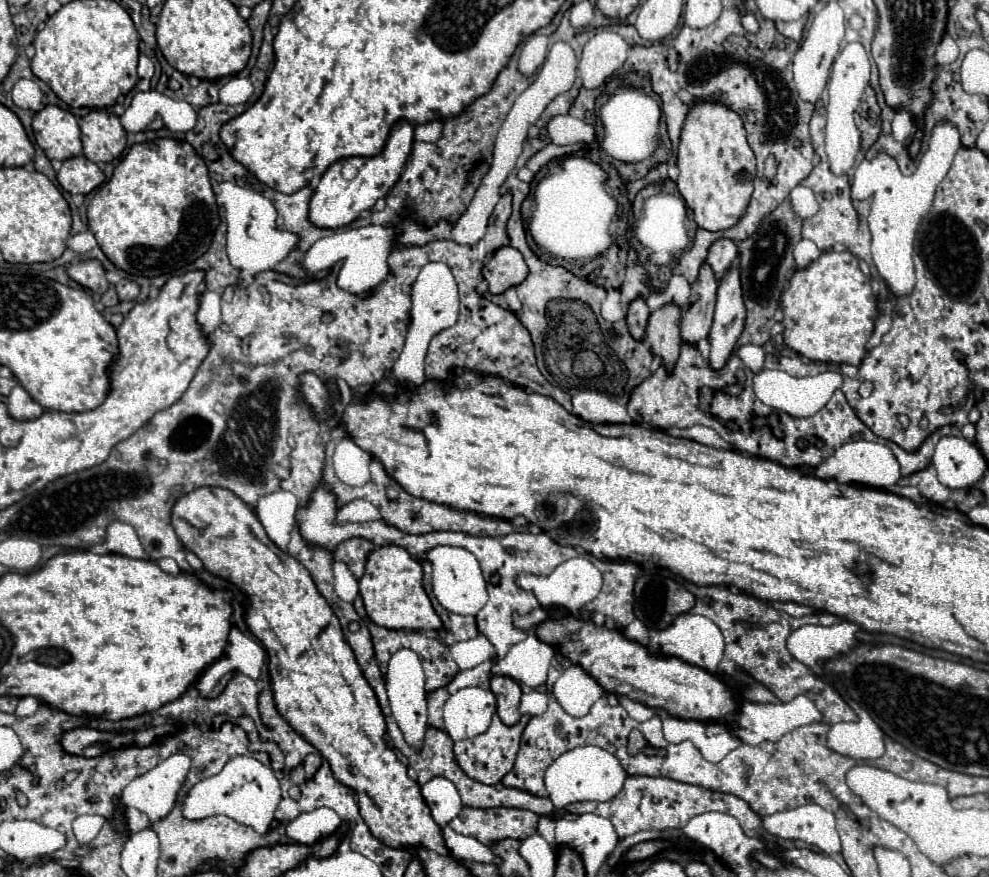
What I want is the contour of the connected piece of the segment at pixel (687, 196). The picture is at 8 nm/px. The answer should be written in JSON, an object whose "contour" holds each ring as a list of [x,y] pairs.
{"contour":[[[699,102],[685,120],[677,154],[677,190],[699,228],[721,232],[739,222],[753,194],[755,154],[751,152],[737,112],[721,102]]]}

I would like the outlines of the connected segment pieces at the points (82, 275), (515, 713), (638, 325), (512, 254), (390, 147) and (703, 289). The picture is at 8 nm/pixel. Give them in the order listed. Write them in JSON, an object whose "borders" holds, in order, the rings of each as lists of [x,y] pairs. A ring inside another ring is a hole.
{"borders":[[[[85,260],[81,264],[71,264],[67,268],[67,274],[71,276],[71,280],[81,284],[83,288],[89,288],[95,294],[103,294],[109,288],[103,264],[99,260]]],[[[491,676],[491,692],[497,698],[497,714],[503,724],[513,726],[519,722],[519,700],[521,700],[521,688],[519,684],[509,676]]],[[[633,300],[631,302],[629,312],[627,312],[627,326],[629,326],[629,332],[635,340],[643,340],[649,314],[651,314],[651,310],[645,304],[645,300]]],[[[503,246],[483,266],[483,278],[489,282],[491,294],[503,294],[527,278],[527,264],[517,248]]],[[[399,122],[391,136],[387,138],[387,144],[381,154],[373,158],[345,158],[342,163],[335,162],[327,168],[327,172],[321,176],[311,202],[309,202],[309,222],[317,228],[343,228],[359,218],[361,212],[371,210],[375,202],[389,194],[389,190],[395,186],[395,182],[401,176],[401,170],[411,154],[413,148],[413,126],[409,122]]],[[[707,264],[701,268],[697,282],[691,286],[689,308],[683,312],[681,320],[681,340],[685,344],[697,344],[705,340],[713,322],[715,296],[717,296],[717,280],[711,276],[711,268]]]]}

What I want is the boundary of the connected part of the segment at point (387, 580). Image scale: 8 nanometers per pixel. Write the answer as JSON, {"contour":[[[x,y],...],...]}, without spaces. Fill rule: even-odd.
{"contour":[[[379,546],[375,548],[365,566],[365,574],[359,580],[359,592],[365,602],[367,616],[383,628],[389,630],[441,630],[443,622],[433,610],[425,590],[423,590],[423,568],[407,550],[399,546]]]}

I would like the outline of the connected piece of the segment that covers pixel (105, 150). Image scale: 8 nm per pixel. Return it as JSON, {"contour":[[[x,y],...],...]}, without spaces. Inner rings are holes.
{"contour":[[[93,110],[81,120],[81,140],[83,154],[95,164],[119,158],[127,146],[119,116],[103,110]]]}

